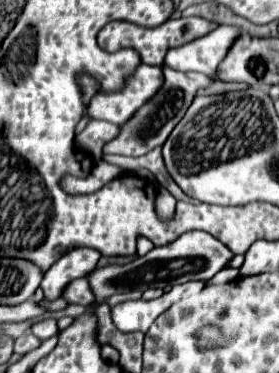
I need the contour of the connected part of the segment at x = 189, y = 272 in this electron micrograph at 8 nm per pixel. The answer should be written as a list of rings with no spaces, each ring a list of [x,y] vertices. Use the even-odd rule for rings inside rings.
[[[187,231],[173,243],[169,243],[165,247],[155,247],[145,257],[137,257],[137,259],[129,261],[127,265],[107,265],[107,267],[95,269],[87,279],[97,297],[97,305],[99,305],[115,293],[127,293],[133,289],[145,291],[149,287],[165,289],[167,285],[173,287],[177,283],[185,283],[185,281],[193,281],[193,279],[207,281],[215,273],[225,269],[233,257],[235,255],[229,251],[229,247],[225,247],[213,235],[207,235],[205,231]]]

